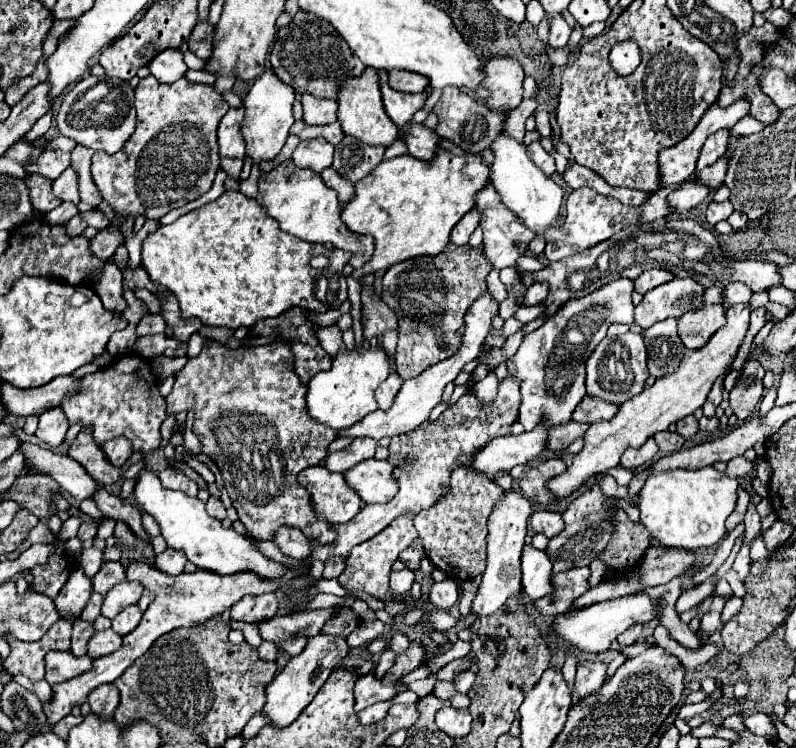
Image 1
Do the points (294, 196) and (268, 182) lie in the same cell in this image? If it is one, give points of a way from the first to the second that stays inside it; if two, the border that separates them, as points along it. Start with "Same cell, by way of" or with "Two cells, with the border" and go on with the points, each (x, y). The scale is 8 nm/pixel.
Same cell, by way of (281, 188)

